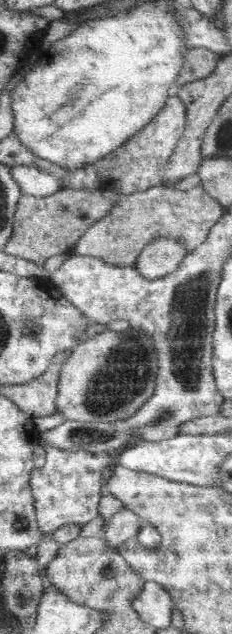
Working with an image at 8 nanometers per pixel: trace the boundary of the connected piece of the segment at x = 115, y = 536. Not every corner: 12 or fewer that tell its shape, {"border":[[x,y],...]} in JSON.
{"border":[[124,507],[104,520],[102,537],[118,549],[135,539],[140,517]]}

